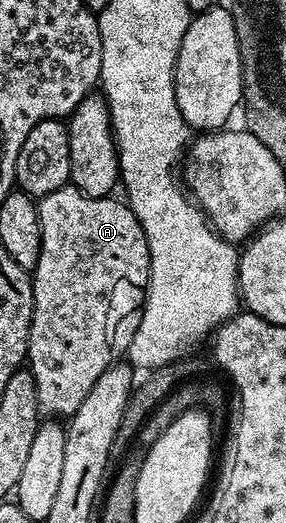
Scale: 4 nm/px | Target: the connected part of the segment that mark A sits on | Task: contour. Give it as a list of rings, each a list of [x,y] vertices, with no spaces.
[[[68,183],[62,185],[57,191],[38,198],[37,201],[39,222],[41,223],[41,255],[37,259],[31,279],[35,309],[31,312],[31,334],[27,337],[27,361],[33,379],[36,381],[40,410],[51,419],[69,419],[77,411],[77,407],[81,407],[81,403],[85,403],[85,395],[89,395],[89,391],[93,391],[97,379],[101,379],[101,375],[105,375],[107,368],[116,364],[126,354],[143,314],[143,303],[147,300],[147,285],[151,282],[149,243],[145,239],[145,231],[141,227],[137,215],[133,215],[130,205],[122,200],[119,200],[120,202],[115,200],[114,196],[90,197]]]

